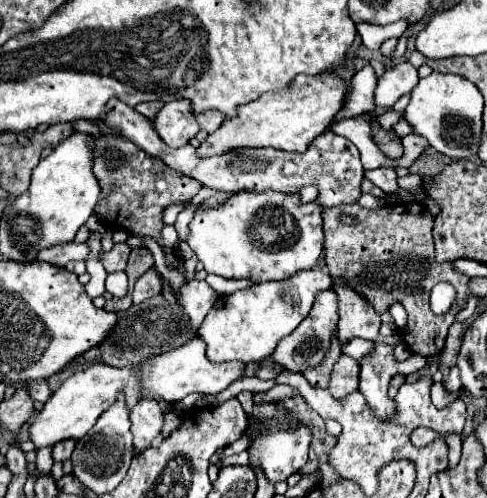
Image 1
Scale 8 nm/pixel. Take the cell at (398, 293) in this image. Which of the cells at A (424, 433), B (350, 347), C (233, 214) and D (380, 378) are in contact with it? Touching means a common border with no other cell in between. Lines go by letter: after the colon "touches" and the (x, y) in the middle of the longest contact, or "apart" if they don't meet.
A: apart
B: apart
C: touches (322, 233)
D: touches (419, 354)

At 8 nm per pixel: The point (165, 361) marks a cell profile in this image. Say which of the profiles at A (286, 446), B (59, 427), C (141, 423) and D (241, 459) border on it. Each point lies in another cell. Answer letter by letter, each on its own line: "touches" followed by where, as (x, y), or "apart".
A: apart
B: touches (137, 381)
C: touches (148, 398)
D: apart

